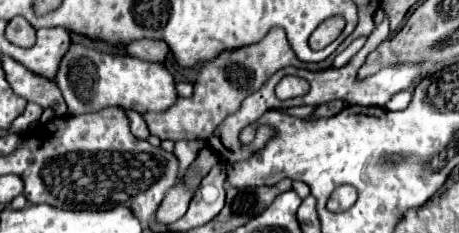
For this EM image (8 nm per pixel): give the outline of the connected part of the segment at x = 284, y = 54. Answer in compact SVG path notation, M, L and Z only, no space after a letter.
M272 28L260 42L242 46L242 48L234 48L234 50L226 50L226 52L218 54L216 58L208 60L198 72L198 78L194 82L194 94L190 98L176 100L164 112L144 114L148 130L150 130L150 134L158 136L160 140L172 140L172 142L176 142L180 138L206 140L228 114L236 112L236 108L248 94L256 92L264 84L264 80L268 80L268 76L272 76L276 70L280 70L284 66L324 70L330 66L330 60L320 62L320 64L300 62L286 40L286 32L282 28Z

